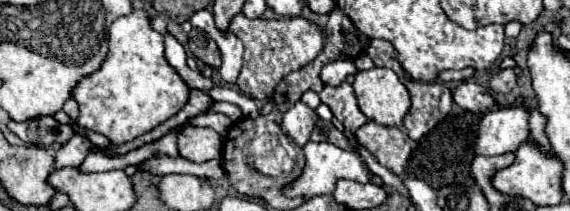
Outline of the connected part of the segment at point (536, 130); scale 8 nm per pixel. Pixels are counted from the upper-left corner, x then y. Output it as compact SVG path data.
M532 109L530 113L532 113L532 117L530 117L530 137L538 141L538 145L540 145L542 151L548 151L550 143L548 143L548 137L544 135L544 123L546 123L546 119L536 109Z

